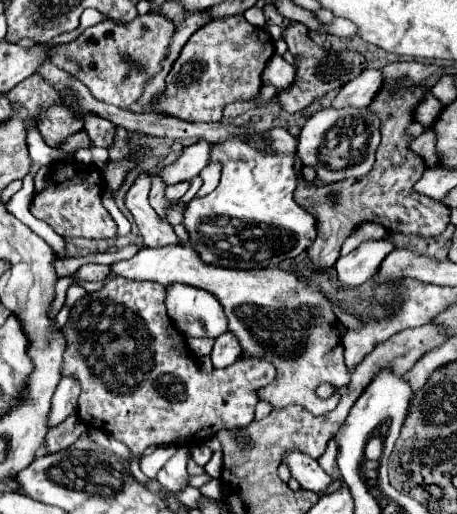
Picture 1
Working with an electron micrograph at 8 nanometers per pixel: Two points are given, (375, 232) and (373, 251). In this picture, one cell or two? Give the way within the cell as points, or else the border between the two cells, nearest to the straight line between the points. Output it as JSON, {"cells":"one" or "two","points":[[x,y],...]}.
{"cells":"two","points":[[341,257],[347,256],[356,248],[359,248],[360,244],[363,244],[364,242],[370,240],[378,241],[388,239],[390,237]]}

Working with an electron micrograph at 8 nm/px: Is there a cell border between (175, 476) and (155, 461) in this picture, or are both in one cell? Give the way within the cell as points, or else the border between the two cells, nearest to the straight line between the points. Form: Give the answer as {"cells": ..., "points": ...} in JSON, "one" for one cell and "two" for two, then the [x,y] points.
{"cells":"two","points":[[156,477],[160,468],[168,462],[176,448]]}

